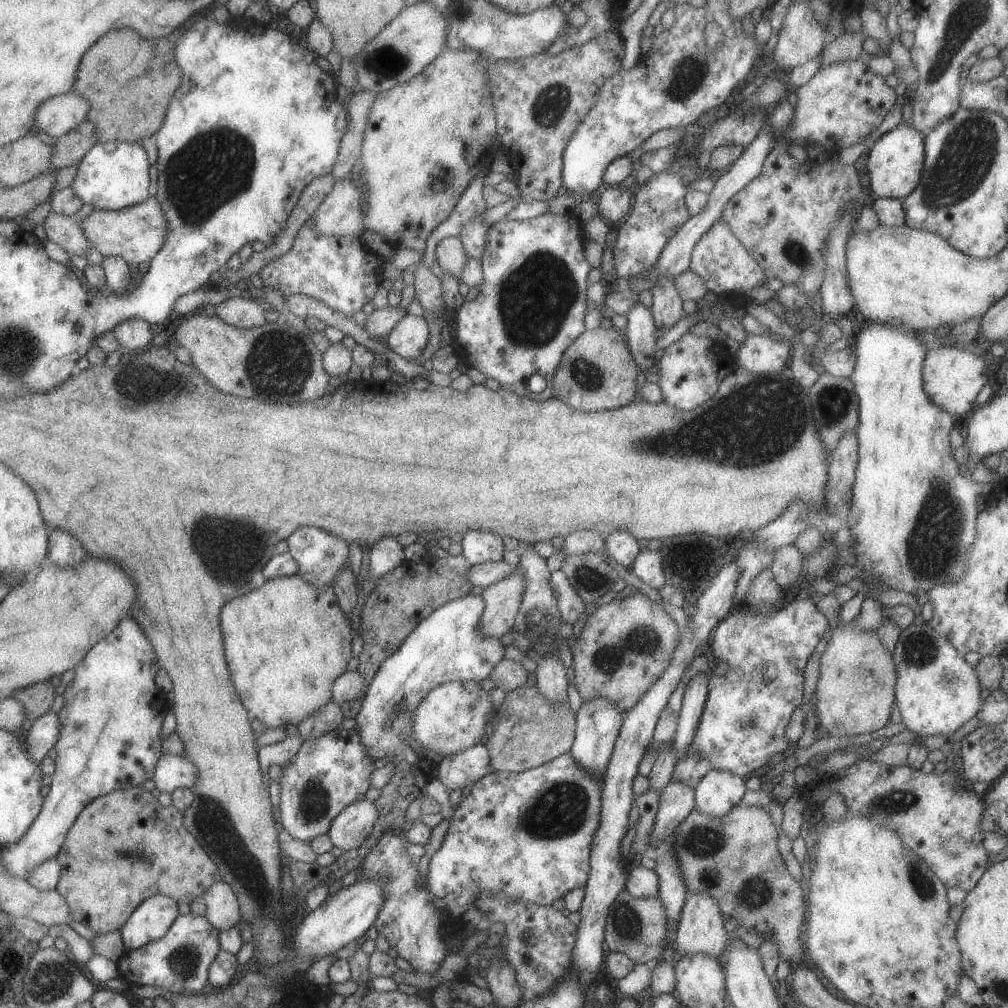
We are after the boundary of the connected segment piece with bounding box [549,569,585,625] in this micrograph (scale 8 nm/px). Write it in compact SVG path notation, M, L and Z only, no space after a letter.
M561 569L550 572L549 584L560 612L560 618L572 625L583 614L585 603Z

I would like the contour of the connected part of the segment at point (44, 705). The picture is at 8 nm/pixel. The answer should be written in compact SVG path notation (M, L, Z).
M47 679L14 690L11 697L23 705L26 718L34 721L49 712L55 696L53 684Z

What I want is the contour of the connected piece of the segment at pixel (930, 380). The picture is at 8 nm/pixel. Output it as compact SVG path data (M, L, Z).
M942 345L938 348L927 350L922 364L922 389L935 406L941 410L948 412L955 419L965 419L971 411L976 407L975 396L977 392L990 383L990 376L993 368L988 367L987 362L981 357L973 354L969 347L960 345Z

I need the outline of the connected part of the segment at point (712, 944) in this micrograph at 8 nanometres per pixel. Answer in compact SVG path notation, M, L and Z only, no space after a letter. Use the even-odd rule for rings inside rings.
M689 893L682 904L681 918L677 921L674 946L676 958L695 953L710 955L719 959L729 938L729 924L717 906L717 901L701 893Z

